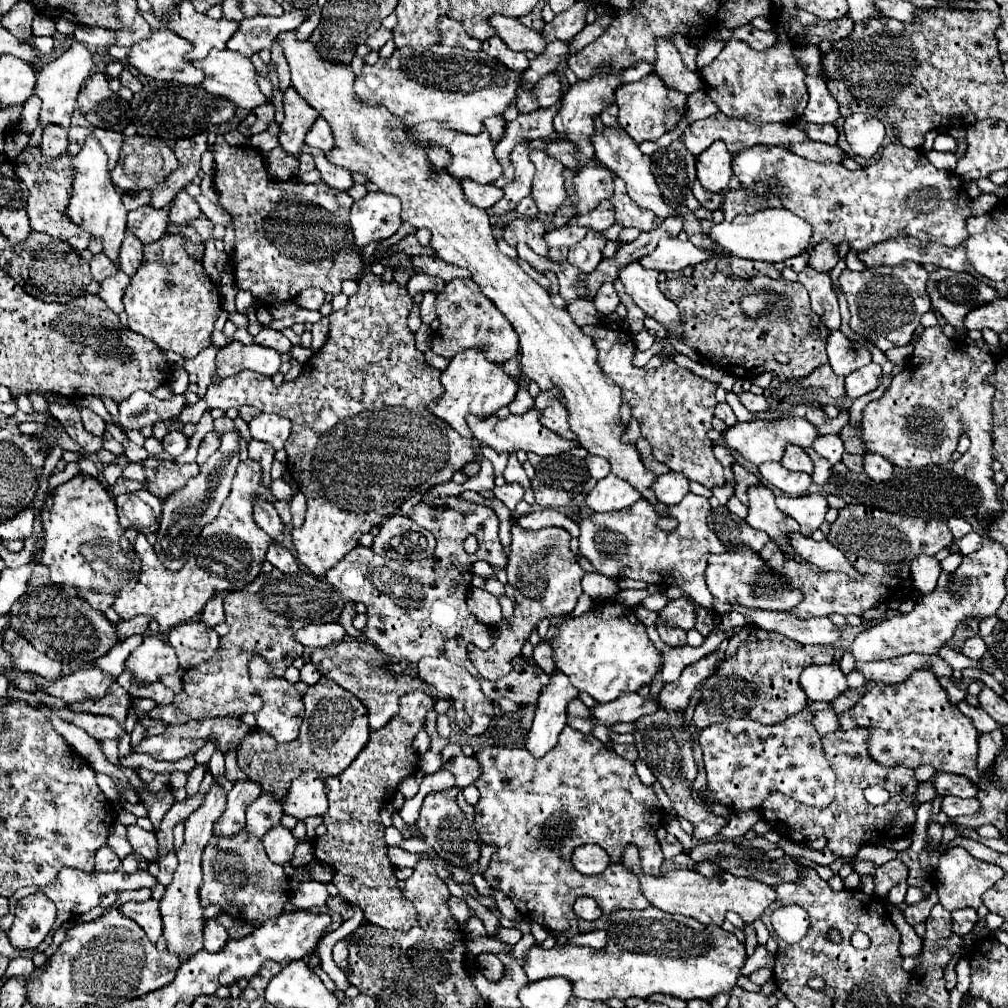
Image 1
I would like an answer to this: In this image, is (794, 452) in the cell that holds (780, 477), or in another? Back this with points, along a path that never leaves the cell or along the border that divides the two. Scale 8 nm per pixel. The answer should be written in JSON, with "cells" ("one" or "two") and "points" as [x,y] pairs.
{"cells":"two","points":[[781,462],[785,466],[785,469],[789,469],[789,471],[811,474]]}

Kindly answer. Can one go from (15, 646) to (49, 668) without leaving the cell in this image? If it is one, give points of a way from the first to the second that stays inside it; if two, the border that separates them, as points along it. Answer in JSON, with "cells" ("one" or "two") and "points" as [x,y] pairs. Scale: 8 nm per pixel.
{"cells":"one","points":[[25,647]]}

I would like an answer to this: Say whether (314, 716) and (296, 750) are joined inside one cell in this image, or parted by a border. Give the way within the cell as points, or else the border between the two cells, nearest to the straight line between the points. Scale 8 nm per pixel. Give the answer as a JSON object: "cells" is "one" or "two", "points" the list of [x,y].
{"cells":"one","points":[[308,736],[299,752]]}

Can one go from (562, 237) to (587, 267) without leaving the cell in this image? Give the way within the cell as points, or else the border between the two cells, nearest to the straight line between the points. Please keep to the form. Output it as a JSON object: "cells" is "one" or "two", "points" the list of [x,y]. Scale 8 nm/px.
{"cells":"two","points":[[568,248],[571,248],[573,245],[578,245],[579,241],[582,241],[585,238],[585,235],[588,233],[588,230]]}

